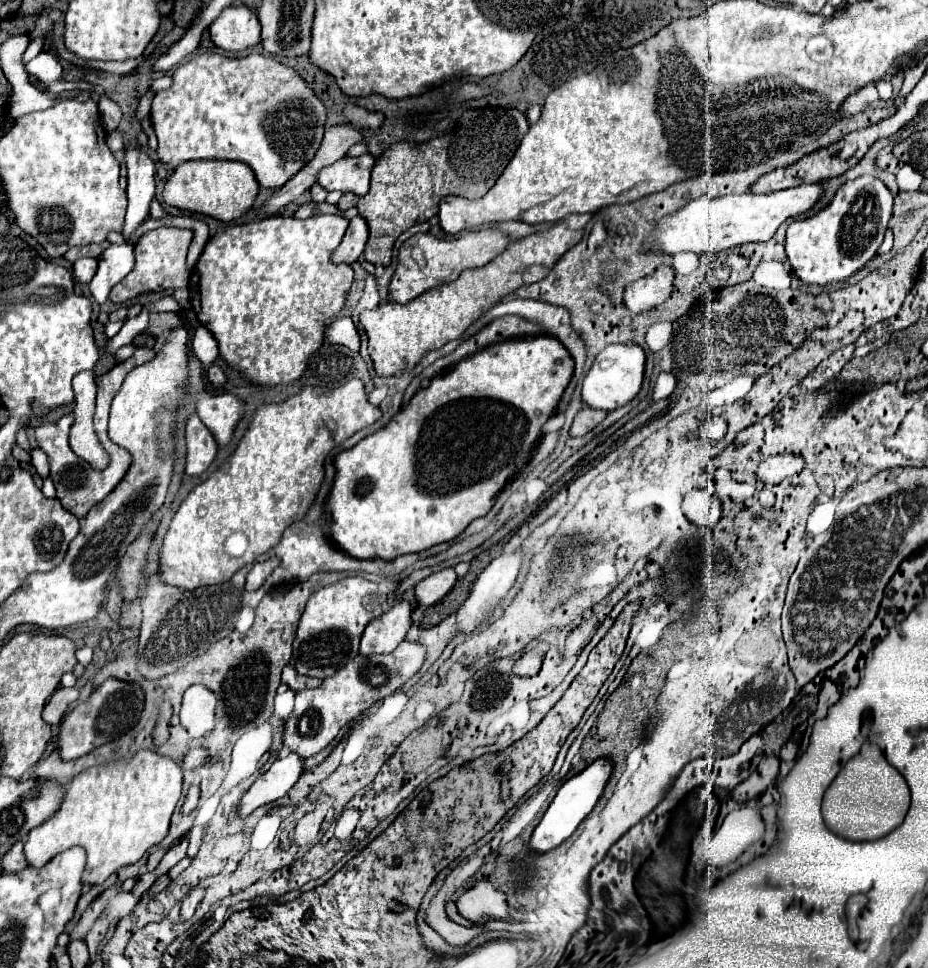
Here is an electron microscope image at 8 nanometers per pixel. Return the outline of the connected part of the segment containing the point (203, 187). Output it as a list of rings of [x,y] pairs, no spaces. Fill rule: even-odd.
[[[195,160],[179,164],[173,176],[167,180],[163,190],[163,200],[169,206],[179,210],[205,214],[223,222],[231,222],[241,218],[247,210],[251,210],[259,192],[259,182],[253,170],[241,162],[229,160]]]

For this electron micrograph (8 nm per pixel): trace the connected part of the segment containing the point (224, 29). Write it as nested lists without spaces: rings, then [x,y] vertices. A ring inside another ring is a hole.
[[[243,4],[227,6],[209,26],[209,32],[215,46],[227,52],[241,52],[261,42],[257,14]]]

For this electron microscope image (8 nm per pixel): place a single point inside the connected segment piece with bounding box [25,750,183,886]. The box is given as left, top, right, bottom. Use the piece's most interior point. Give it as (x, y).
(117, 811)

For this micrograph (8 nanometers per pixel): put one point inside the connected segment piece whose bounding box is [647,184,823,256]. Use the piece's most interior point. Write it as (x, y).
(704, 225)

